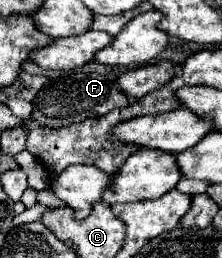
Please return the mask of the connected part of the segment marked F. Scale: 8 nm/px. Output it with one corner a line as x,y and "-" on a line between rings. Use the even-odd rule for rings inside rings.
88,62
86,66
68,72
68,76
50,80
36,94
36,98
32,102
34,104
32,120
36,124
42,124
42,126
60,128
60,126
80,122
86,118
104,116
114,108
128,106
128,98
126,98
126,94
122,94
120,86
116,82
118,76
120,76
120,68
110,68
110,66
104,66
98,62

